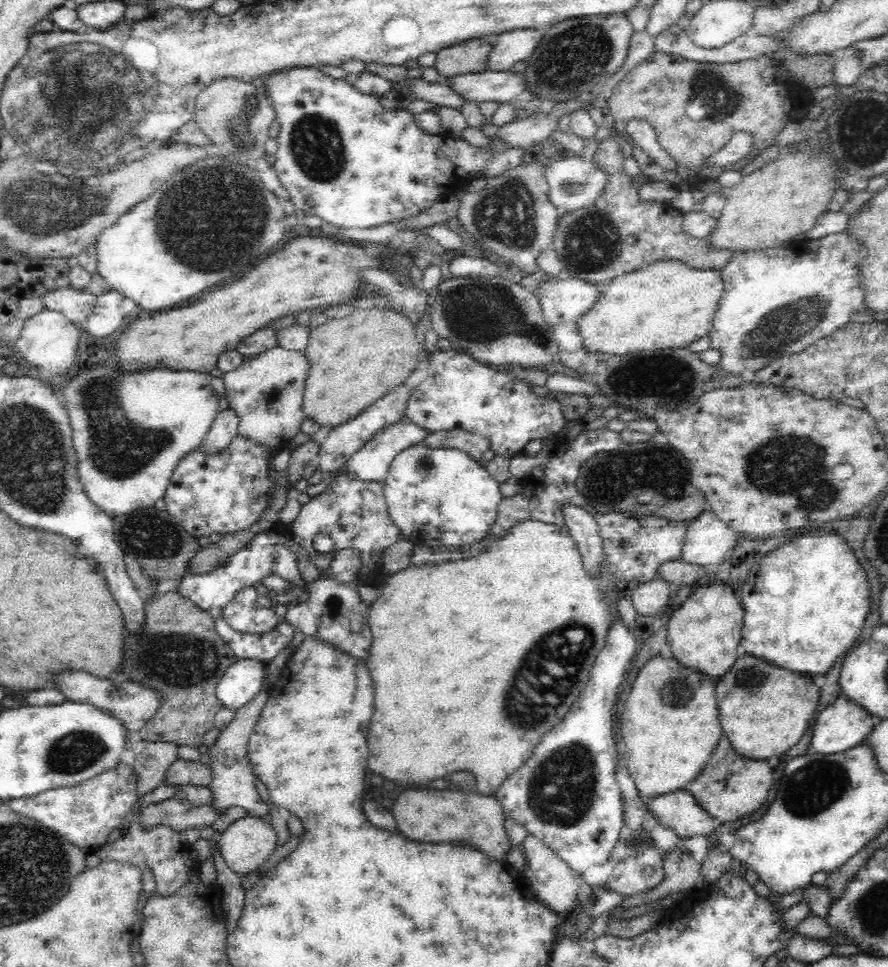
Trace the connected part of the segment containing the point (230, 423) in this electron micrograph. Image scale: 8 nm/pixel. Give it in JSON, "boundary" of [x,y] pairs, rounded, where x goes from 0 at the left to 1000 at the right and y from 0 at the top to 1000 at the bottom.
{"boundary":[[[261,424],[248,426],[233,447],[224,465],[232,471],[240,471],[251,466],[267,449],[268,432]]]}

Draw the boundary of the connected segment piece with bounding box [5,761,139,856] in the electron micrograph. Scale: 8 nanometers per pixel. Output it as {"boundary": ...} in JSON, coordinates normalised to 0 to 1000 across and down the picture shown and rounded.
{"boundary":[[[135,787],[123,797],[115,797],[99,807],[93,807],[90,811],[80,814],[52,816],[50,819],[34,823],[34,825],[9,827],[6,830],[20,842],[38,846],[45,853],[65,860],[68,866],[72,866],[77,869],[77,872],[83,873],[99,885],[102,882],[107,883],[134,861],[134,857],[137,857],[139,854],[139,847],[148,840],[157,826],[154,819],[154,805],[151,795],[140,787]]]}

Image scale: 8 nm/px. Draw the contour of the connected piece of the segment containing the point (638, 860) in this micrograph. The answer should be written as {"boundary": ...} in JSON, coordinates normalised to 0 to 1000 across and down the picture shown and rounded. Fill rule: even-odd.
{"boundary":[[[723,875],[713,877],[709,882],[695,891],[684,910],[685,919],[691,926],[712,928],[736,919],[750,908],[740,877]]]}

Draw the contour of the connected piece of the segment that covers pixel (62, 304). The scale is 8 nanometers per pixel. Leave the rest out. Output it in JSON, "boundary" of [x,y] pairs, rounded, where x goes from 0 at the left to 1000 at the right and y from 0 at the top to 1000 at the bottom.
{"boundary":[[[80,296],[59,300],[48,308],[51,319],[69,323],[79,332],[95,333],[108,316],[108,304],[98,299],[83,299]]]}

